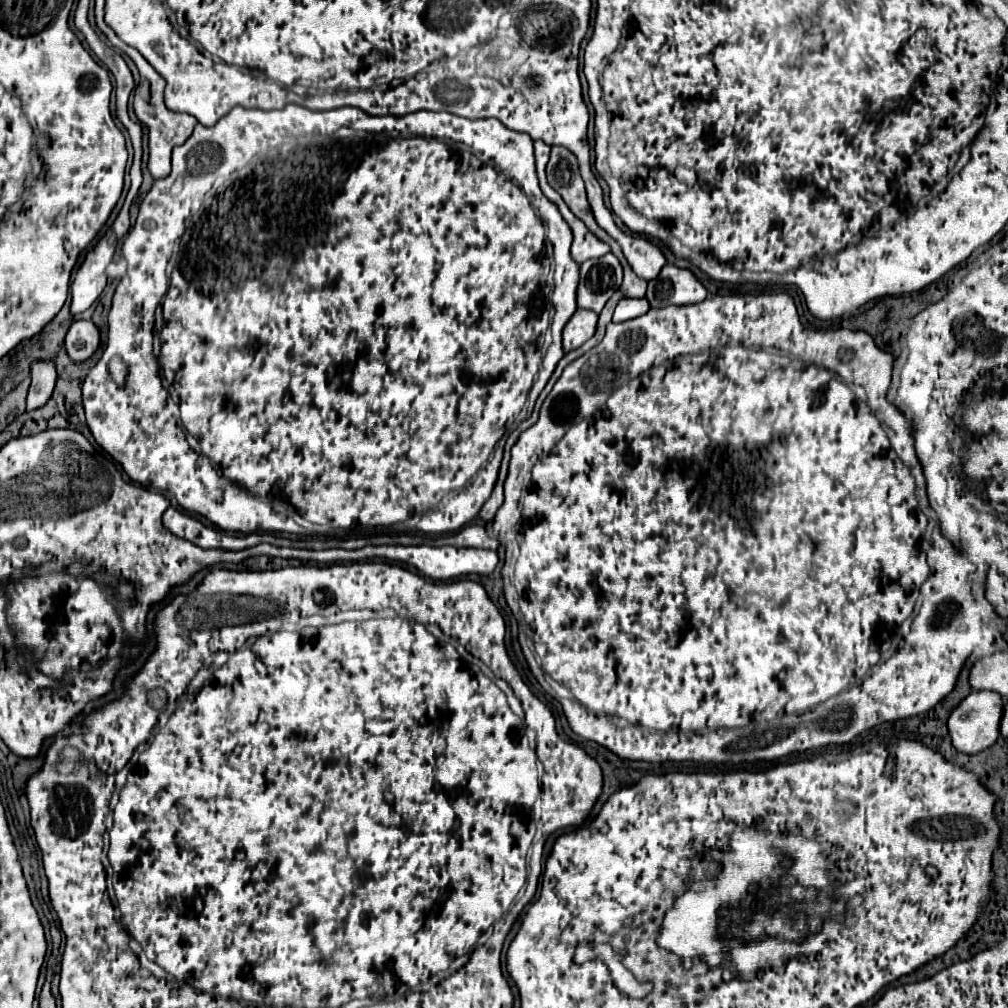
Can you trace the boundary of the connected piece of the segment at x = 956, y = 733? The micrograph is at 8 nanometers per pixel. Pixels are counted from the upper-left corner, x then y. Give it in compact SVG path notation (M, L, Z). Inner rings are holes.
M971 691L957 709L949 715L947 729L951 743L957 751L961 753L979 753L987 747L991 747L997 737L999 737L999 721L1001 721L1001 711L1005 707L1005 699L993 691Z

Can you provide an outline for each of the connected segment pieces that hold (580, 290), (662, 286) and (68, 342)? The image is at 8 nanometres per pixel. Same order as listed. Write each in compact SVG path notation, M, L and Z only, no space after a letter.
M611 253L581 263L577 285L577 307L601 313L603 305L619 289L621 279L623 279L621 263Z
M665 265L661 273L647 283L645 299L653 309L667 305L691 305L707 297L705 287L695 279L689 269Z
M75 321L65 335L65 351L71 361L89 359L99 347L99 329L93 321Z

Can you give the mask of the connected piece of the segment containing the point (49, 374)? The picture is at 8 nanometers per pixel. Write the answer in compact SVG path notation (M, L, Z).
M37 361L31 367L31 387L27 395L27 411L43 407L53 393L55 387L55 363L53 361Z

